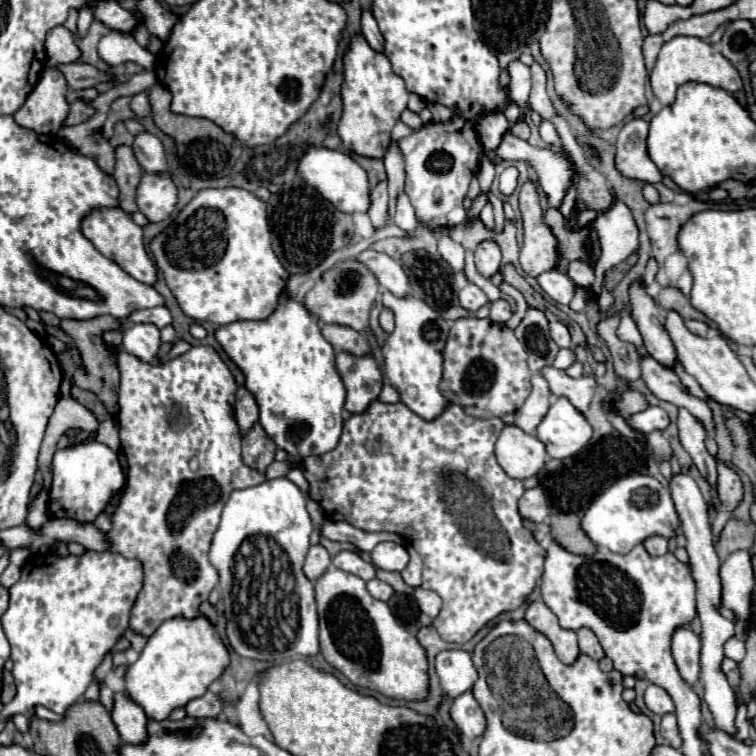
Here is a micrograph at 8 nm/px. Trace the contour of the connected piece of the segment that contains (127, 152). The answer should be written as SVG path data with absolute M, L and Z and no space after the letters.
M128 146L116 148L114 180L116 180L118 188L120 188L120 208L126 210L128 214L138 212L136 188L138 188L138 184L142 180L142 168L136 162L136 156L134 156L132 148L128 148Z

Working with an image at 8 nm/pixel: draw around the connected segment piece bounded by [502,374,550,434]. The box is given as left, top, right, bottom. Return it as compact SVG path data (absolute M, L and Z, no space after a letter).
M540 374L532 376L532 392L528 396L528 400L524 402L524 406L508 416L502 416L502 420L506 424L518 426L528 434L536 432L536 426L542 422L542 418L546 416L550 408L550 390L546 380Z

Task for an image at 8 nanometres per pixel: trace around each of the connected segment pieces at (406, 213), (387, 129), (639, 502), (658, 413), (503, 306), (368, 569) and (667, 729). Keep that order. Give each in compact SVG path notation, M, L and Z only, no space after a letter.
M402 194L402 196L398 198L394 222L396 222L396 226L402 228L402 230L414 230L414 228L418 226L418 220L416 220L416 216L414 216L414 208L412 208L412 204L410 204L410 200L408 200L406 194Z
M356 36L348 54L344 56L344 82L342 82L342 102L344 102L344 114L338 124L338 136L342 140L342 150L346 154L358 154L364 158L378 158L382 160L388 152L388 146L392 142L392 128L400 120L400 114L408 106L408 90L404 88L404 80L392 72L392 66L388 58L380 52L374 52L368 42L362 36Z
M624 476L600 494L586 510L582 528L596 546L604 546L616 554L628 554L634 546L650 536L674 538L680 532L680 518L670 498L670 490L652 476Z
M648 406L646 410L642 410L642 412L636 412L636 414L630 414L628 418L626 418L626 424L630 426L630 428L634 428L634 430L638 430L638 432L644 432L644 434L648 434L648 432L652 432L652 430L664 430L666 426L668 426L668 414L662 410L662 408L658 408L658 406Z
M496 300L496 302L492 302L490 318L492 318L494 322L504 324L504 322L508 322L510 316L512 316L512 310L510 310L510 304L508 304L506 300Z
M340 552L340 554L336 554L336 556L332 558L332 564L334 564L336 568L340 568L340 570L346 570L346 572L350 572L350 574L366 580L366 582L372 580L372 578L376 578L376 568L374 568L370 562L362 560L362 558L360 558L358 554L354 554L354 552Z
M666 714L662 718L662 728L660 728L664 740L674 746L674 748L682 748L682 738L680 738L680 730L678 730L678 722L674 714Z

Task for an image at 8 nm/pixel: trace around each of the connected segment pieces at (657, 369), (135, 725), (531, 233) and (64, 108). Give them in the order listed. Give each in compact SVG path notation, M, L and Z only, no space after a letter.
M646 356L640 360L640 366L642 366L642 380L646 382L648 390L658 398L658 400L664 400L664 402L670 402L670 404L676 404L678 408L686 408L690 414L694 414L706 428L706 432L712 432L714 430L714 424L712 424L712 412L708 408L708 404L696 396L692 396L680 382L680 378L664 368L662 364L658 364L652 356Z
M126 692L114 694L114 706L110 714L122 742L142 744L146 740L146 714Z
M534 182L520 188L520 214L524 220L524 244L520 250L520 266L528 276L554 270L560 260L558 238L546 222L540 194Z
M46 68L22 108L14 112L16 124L32 128L38 134L58 134L68 116L68 102L64 98L66 88L62 72Z

